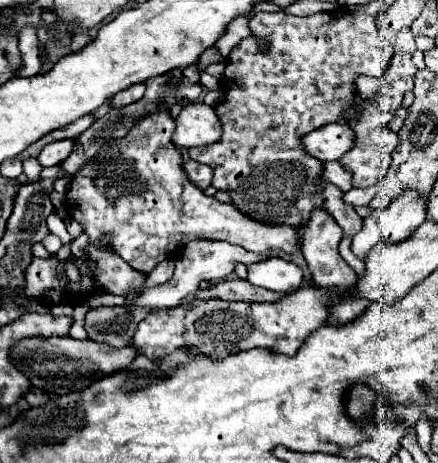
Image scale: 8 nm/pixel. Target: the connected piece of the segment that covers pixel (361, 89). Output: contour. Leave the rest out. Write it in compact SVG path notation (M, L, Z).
M360 76L358 78L358 94L364 98L364 100L374 100L382 88L380 80L376 78L370 78L370 76Z

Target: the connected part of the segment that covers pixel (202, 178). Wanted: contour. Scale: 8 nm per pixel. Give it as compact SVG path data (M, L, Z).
M188 160L184 162L184 172L186 172L186 178L200 190L208 188L210 186L210 180L212 180L212 170L210 166L206 164L200 164L200 162L194 162L194 160Z

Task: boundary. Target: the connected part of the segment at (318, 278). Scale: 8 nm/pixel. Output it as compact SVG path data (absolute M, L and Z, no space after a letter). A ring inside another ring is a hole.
M314 210L312 218L308 220L308 226L302 232L302 252L308 262L308 268L312 272L314 284L316 286L326 286L326 288L338 288L340 292L352 290L356 284L356 272L344 262L344 258L338 252L338 244L342 240L342 228L336 226L336 222L324 212L324 210Z

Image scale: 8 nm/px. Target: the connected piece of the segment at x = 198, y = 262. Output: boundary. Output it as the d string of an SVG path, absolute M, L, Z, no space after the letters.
M190 242L190 246L186 246L186 250L182 250L180 260L176 260L176 272L174 272L174 276L166 284L160 284L160 286L154 286L154 288L146 290L138 300L134 300L134 304L148 306L152 312L162 310L162 308L174 308L176 304L182 302L182 298L186 298L188 294L192 294L194 290L198 290L202 280L220 282L228 274L234 272L234 268L236 268L238 262L242 262L242 264L248 266L248 264L254 264L254 262L276 258L276 256L284 258L284 254L278 252L278 250L256 254L256 252L248 252L242 246L234 246L234 244L228 244L228 242Z

